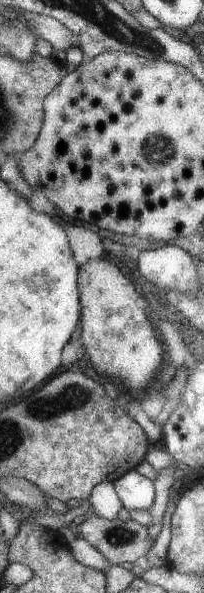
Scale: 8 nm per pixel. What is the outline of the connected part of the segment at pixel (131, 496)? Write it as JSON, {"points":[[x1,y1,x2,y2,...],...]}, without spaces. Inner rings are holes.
{"points":[[136,470,129,471,114,481,114,487,121,499,123,508,130,510,149,510,155,501,155,485]]}

